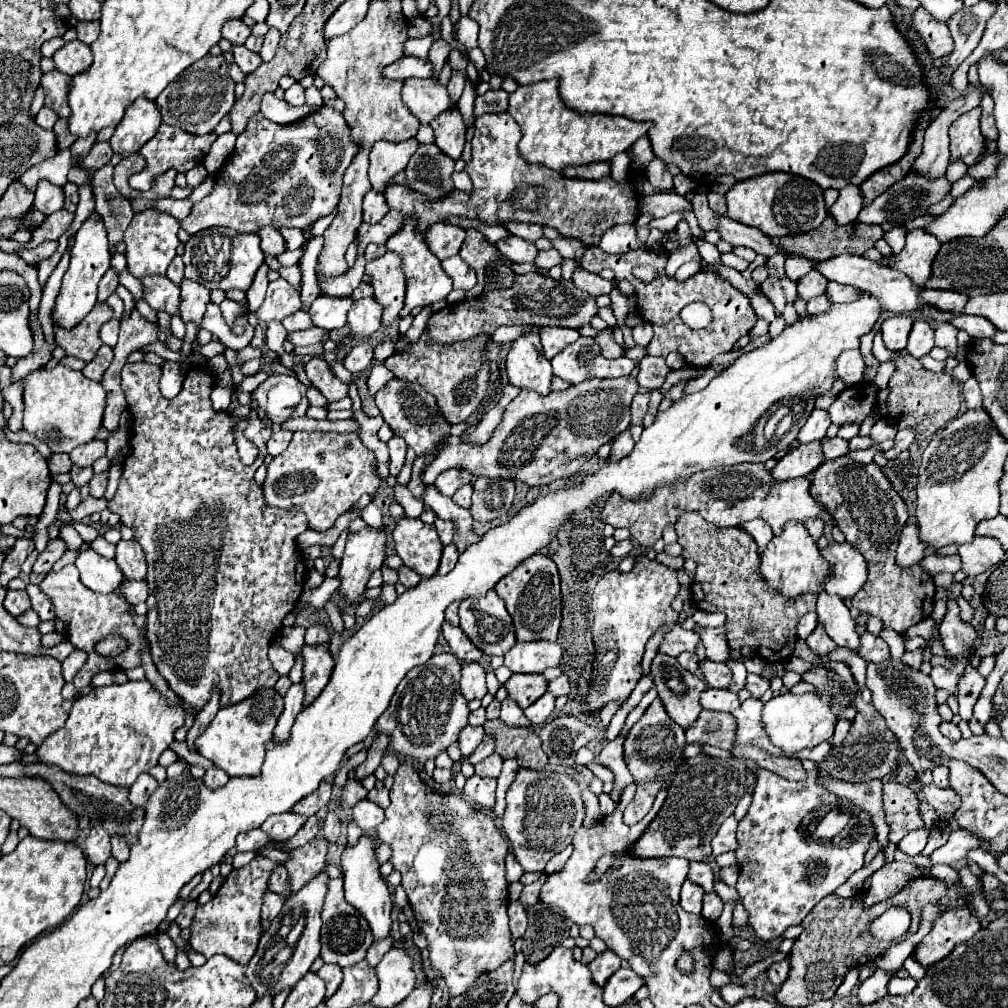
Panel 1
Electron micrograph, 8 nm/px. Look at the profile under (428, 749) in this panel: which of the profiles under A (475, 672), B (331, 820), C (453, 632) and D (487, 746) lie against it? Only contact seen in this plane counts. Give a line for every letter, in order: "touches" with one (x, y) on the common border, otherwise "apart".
A: touches (459, 684)
B: apart
C: touches (455, 655)
D: apart

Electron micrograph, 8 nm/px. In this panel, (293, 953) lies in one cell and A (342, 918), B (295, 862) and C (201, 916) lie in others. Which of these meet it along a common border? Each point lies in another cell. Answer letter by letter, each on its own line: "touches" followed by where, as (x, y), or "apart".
A: touches (321, 918)
B: touches (308, 881)
C: touches (255, 950)

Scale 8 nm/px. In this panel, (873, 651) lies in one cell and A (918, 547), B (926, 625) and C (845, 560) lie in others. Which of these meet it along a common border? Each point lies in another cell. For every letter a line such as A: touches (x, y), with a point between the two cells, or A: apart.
A: apart
B: apart
C: apart

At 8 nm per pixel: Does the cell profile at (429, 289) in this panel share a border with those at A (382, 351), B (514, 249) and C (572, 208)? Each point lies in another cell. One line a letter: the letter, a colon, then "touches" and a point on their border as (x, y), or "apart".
A: apart
B: apart
C: touches (401, 226)

